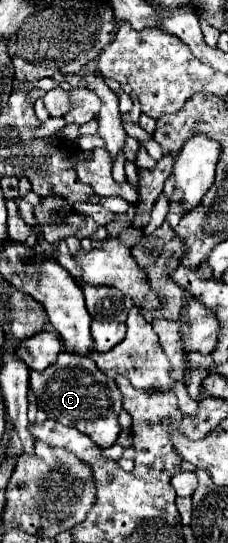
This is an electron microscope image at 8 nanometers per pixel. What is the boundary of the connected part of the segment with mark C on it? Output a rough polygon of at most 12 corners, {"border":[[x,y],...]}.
{"border":[[89,356],[31,372],[37,406],[101,448],[123,396]]}

